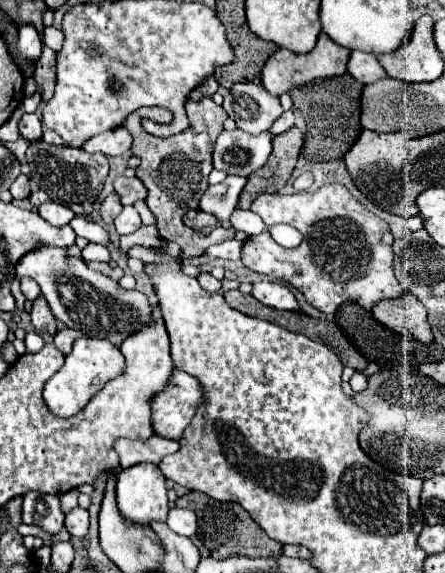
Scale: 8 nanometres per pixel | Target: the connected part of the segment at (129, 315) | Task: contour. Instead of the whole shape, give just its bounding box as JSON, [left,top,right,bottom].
[17,247,153,345]

